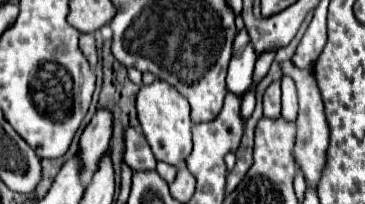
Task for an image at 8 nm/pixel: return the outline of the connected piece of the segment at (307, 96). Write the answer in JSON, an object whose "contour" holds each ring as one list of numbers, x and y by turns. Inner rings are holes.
{"contour":[[289,61,282,62,280,67,283,75,288,75,296,81,298,101,300,101,300,109,298,109,298,117,296,117,294,161,302,169,306,183,308,185,318,185,320,183,320,171,324,169,326,151,328,151,328,137,330,137,328,121,326,121,326,115,324,115,324,105,322,105,322,99,320,99,320,91,316,87,312,69,301,70,296,67,289,67]]}

